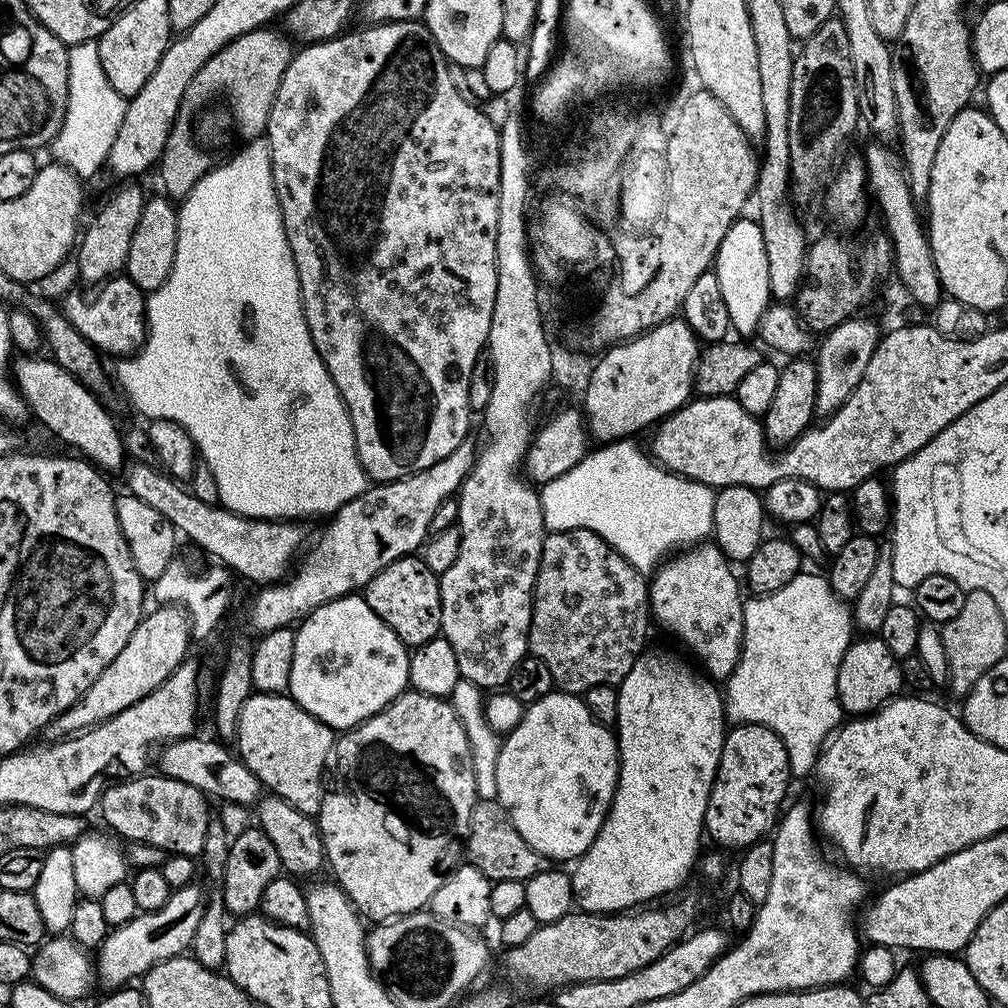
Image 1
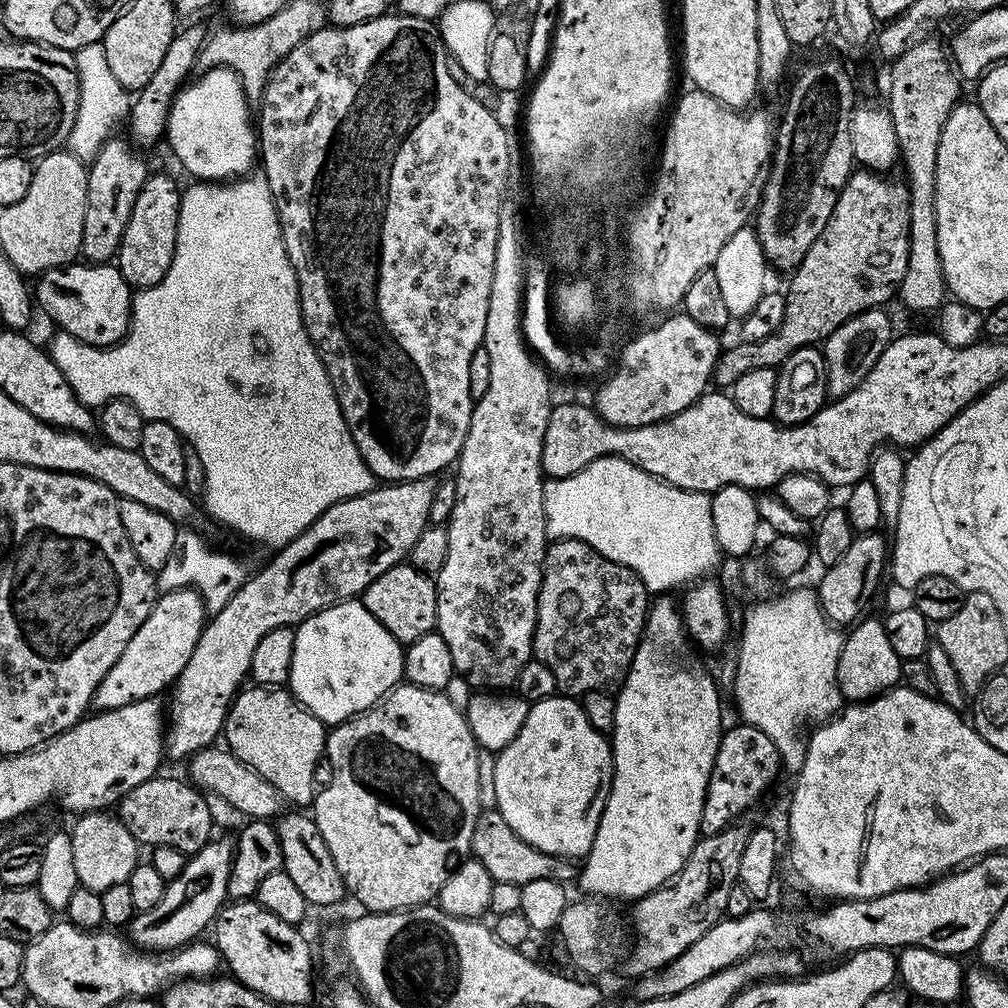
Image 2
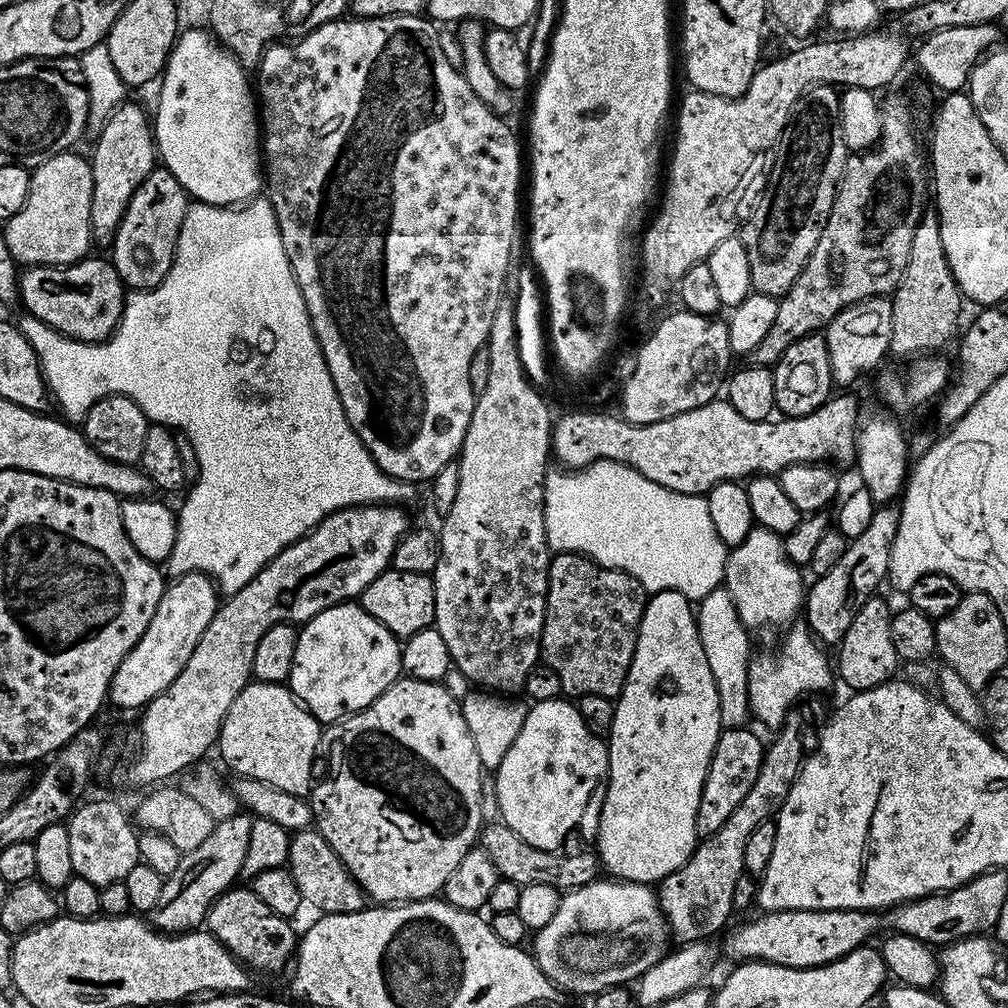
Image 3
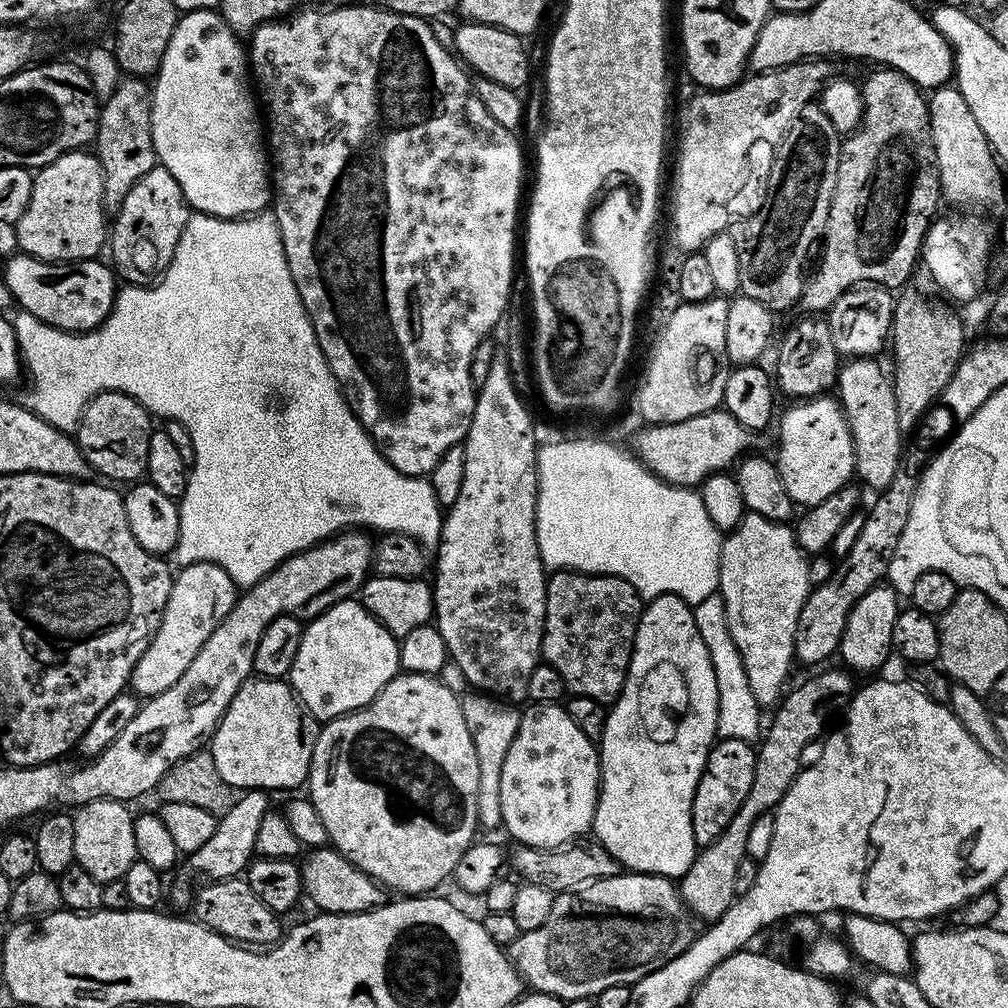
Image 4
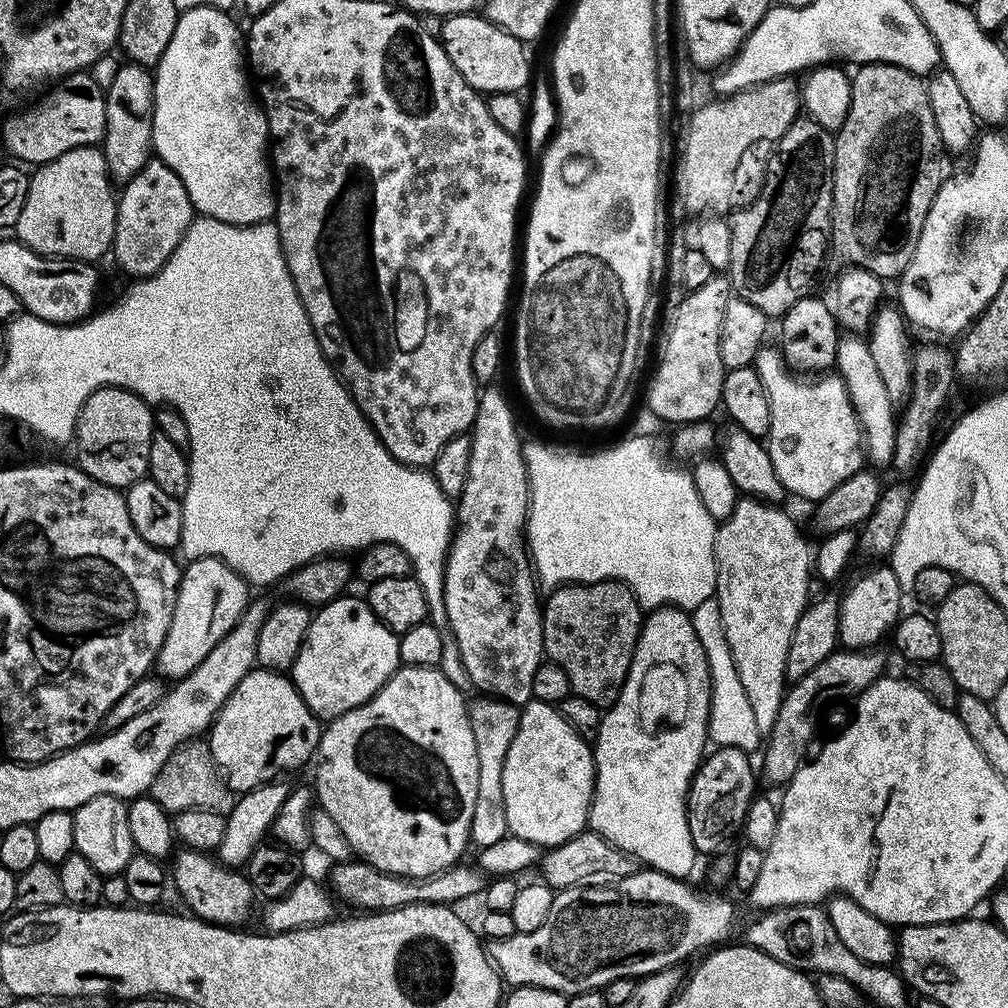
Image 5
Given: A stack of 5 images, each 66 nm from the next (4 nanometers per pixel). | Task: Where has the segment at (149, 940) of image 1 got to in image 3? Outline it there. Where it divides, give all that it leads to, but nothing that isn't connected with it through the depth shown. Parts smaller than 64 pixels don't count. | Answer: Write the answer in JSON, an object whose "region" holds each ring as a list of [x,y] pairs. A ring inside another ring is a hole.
{"region":[[[239,814],[225,821],[213,823],[209,836],[198,845],[198,850],[190,850],[181,855],[178,870],[170,874],[162,886],[162,898],[158,898],[158,906],[150,914],[153,928],[165,934],[179,934],[199,929],[207,921],[208,911],[223,892],[227,892],[241,879],[242,862],[246,862],[246,846],[250,846],[250,826],[253,817]]]}

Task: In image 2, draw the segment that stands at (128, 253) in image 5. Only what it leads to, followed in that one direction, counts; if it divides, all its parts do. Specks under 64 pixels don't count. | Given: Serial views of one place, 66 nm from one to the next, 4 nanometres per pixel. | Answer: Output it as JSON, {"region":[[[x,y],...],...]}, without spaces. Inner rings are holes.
{"region":[[[152,174],[134,201],[134,210],[130,210],[130,222],[126,222],[126,234],[122,234],[120,248],[114,257],[122,278],[126,278],[133,290],[152,288],[160,284],[162,278],[166,278],[174,262],[174,250],[178,242],[181,195],[181,189],[176,189],[170,177]]]}

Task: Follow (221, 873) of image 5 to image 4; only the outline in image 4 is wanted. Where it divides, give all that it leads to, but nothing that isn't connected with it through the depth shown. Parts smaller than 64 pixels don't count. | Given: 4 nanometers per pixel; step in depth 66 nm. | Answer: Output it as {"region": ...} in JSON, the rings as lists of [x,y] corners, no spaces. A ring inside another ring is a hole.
{"region":[[[247,879],[213,880],[201,883],[199,886],[201,887],[200,892],[198,888],[194,896],[194,909],[196,908],[194,916],[207,928],[222,934],[228,940],[237,941],[245,946],[271,946],[280,943],[282,939],[281,917],[277,913],[271,912],[262,902],[262,898],[258,898],[258,894],[254,894],[254,890],[250,890]]]}

